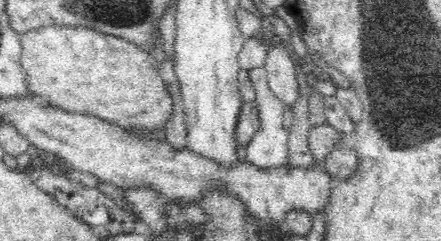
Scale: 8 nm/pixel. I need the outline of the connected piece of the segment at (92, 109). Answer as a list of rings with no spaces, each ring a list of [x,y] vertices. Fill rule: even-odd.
[[[39,28],[21,36],[23,56],[21,64],[27,72],[27,85],[30,92],[42,98],[53,107],[71,113],[96,116],[101,120],[115,123],[121,128],[138,128],[156,131],[165,128],[173,114],[173,98],[159,75],[159,63],[153,55],[143,52],[141,47],[120,37],[107,36],[87,28]]]

